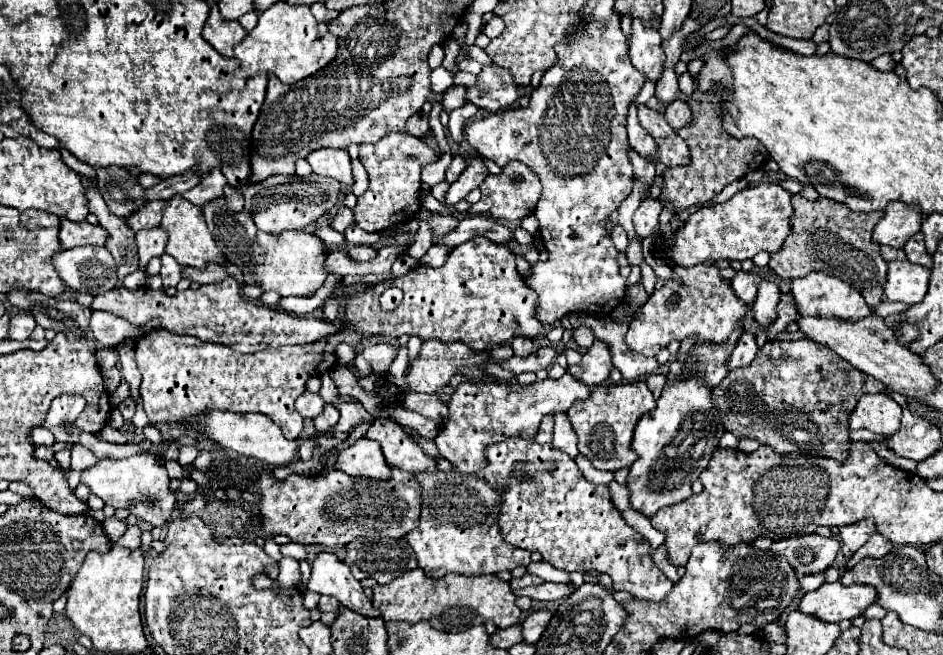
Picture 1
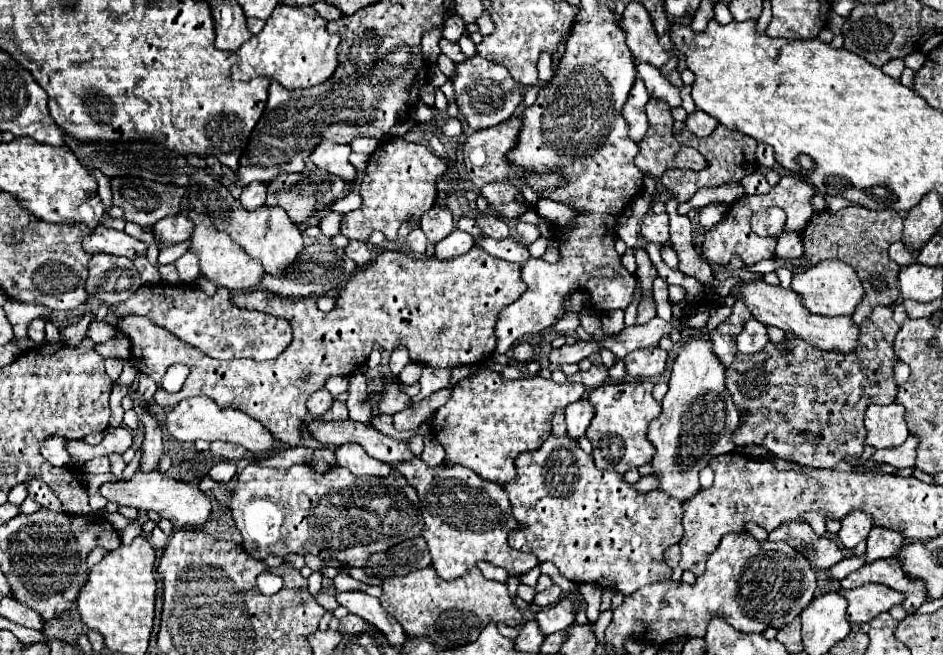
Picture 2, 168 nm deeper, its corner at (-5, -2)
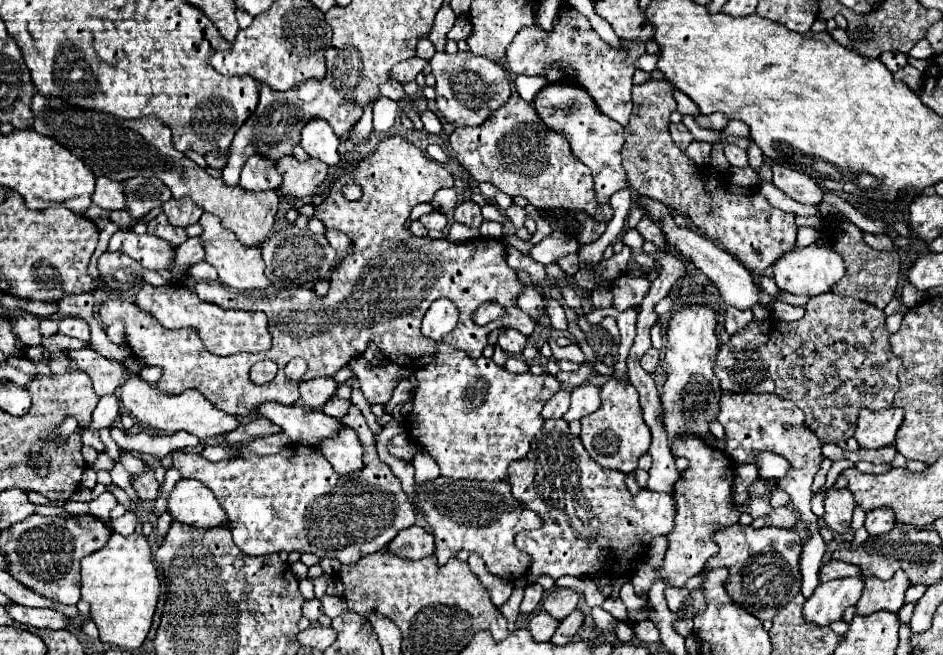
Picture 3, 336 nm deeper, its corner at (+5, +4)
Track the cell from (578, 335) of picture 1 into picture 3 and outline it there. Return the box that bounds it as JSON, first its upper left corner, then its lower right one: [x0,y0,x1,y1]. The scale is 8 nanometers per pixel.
[562,286,582,312]

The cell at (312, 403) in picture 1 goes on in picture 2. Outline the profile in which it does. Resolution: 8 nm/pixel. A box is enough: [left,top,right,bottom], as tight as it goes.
[306,390,334,418]

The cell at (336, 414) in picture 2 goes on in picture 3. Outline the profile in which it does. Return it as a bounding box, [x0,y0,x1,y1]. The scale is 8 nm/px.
[322,396,350,418]

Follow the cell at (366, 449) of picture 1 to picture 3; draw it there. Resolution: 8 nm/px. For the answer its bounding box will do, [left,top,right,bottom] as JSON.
[320,428,364,474]

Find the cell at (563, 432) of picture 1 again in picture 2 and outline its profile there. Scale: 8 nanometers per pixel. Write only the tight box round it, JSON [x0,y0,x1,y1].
[566,400,594,438]

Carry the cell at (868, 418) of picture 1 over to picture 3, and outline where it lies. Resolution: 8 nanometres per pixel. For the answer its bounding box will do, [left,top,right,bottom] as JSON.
[854,408,904,448]

